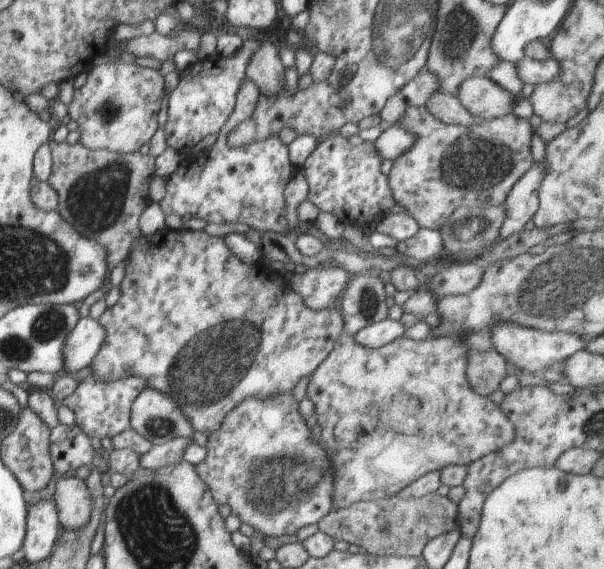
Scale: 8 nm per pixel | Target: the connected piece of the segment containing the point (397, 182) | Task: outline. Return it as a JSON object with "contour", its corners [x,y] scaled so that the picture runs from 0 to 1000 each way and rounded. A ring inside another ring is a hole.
{"contour":[[[680,188],[657,214],[662,223],[674,220],[684,227],[685,255],[652,283],[644,301],[644,330],[651,348],[674,367],[695,401],[730,406],[745,380],[760,366],[800,364],[829,359],[838,351],[849,325],[881,293],[881,223],[876,211],[859,207],[851,199],[813,211],[788,211],[776,225],[732,216],[719,209],[709,192]]]}

